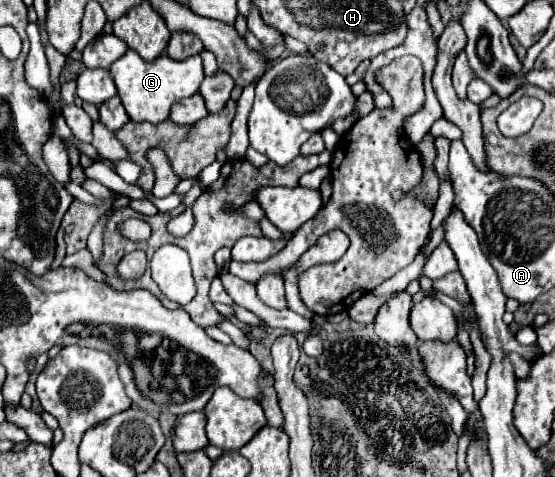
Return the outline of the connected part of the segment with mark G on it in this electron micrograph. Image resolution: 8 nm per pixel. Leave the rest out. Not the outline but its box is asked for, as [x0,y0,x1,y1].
[110,50,204,124]

